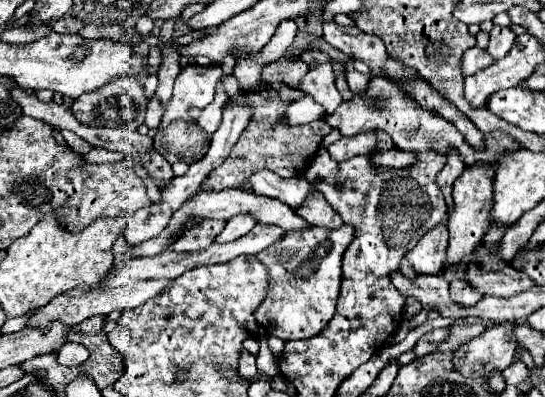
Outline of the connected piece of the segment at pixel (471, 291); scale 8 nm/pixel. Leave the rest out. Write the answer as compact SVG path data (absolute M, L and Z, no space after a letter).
M451 280L451 298L455 302L459 302L461 306L473 306L475 302L479 302L483 294L479 294L469 282L465 280Z

